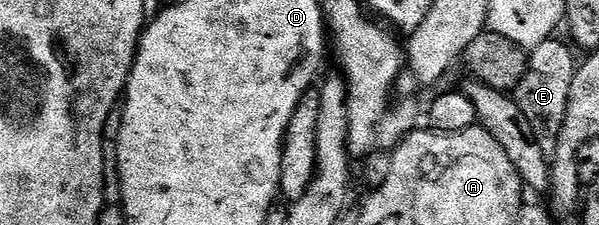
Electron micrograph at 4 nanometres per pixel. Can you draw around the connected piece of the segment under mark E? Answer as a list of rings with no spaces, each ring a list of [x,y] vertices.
[[[557,38],[545,40],[532,49],[528,57],[529,65],[515,90],[515,99],[519,110],[523,110],[523,115],[527,117],[527,122],[531,122],[531,130],[535,130],[535,142],[539,142],[539,150],[552,158],[559,142],[559,130],[563,130],[563,118],[567,114],[567,94],[571,94],[575,59]]]

